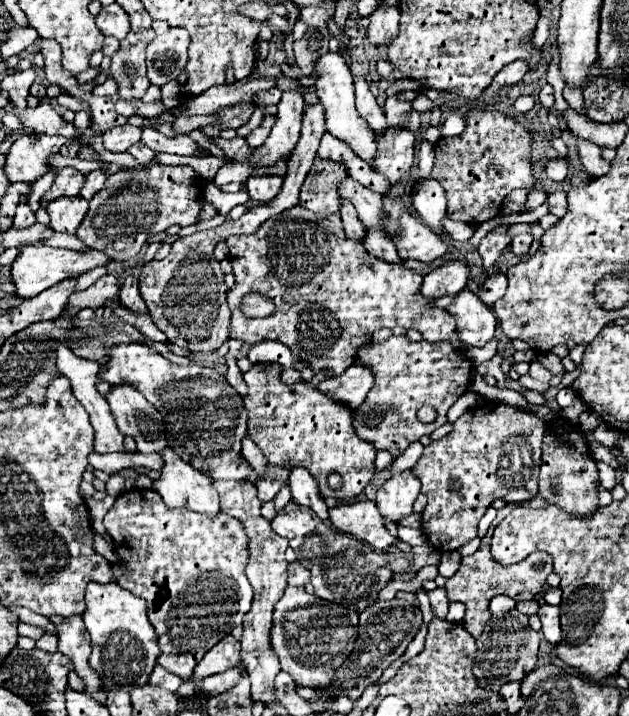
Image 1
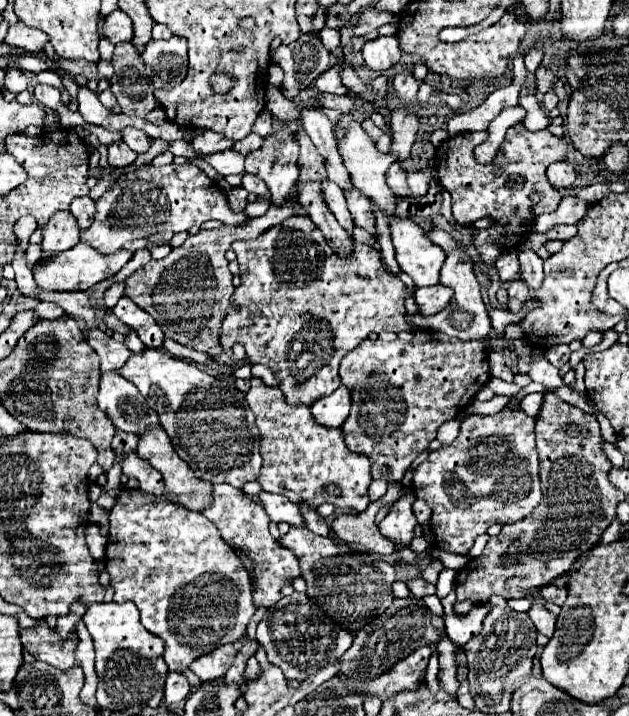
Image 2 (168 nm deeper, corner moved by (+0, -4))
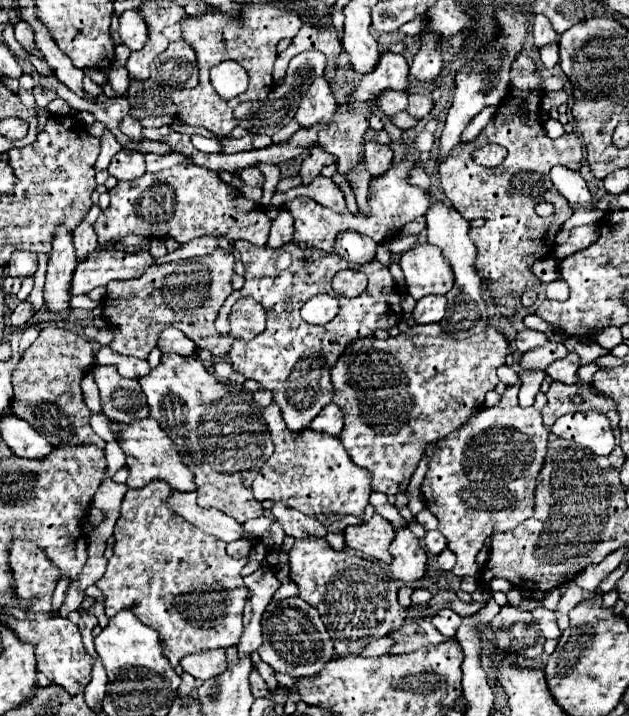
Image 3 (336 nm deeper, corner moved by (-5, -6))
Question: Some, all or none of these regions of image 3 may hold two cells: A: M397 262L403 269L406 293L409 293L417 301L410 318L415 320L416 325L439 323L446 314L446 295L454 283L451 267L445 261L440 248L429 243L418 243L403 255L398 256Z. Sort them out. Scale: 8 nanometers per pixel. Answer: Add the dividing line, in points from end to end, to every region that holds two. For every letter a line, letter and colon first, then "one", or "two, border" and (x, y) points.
A: two, border (445, 295), (429, 293), (416, 300)

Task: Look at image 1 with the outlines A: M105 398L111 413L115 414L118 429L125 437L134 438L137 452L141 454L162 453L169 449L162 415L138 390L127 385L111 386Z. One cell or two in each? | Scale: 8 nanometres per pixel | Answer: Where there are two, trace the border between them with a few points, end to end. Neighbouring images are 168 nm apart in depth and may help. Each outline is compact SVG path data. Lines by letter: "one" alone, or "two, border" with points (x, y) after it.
A: one

